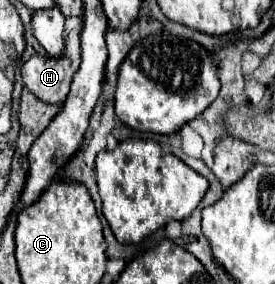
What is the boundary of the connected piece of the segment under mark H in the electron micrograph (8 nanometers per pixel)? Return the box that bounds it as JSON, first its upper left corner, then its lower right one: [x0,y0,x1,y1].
[22,57,72,105]

